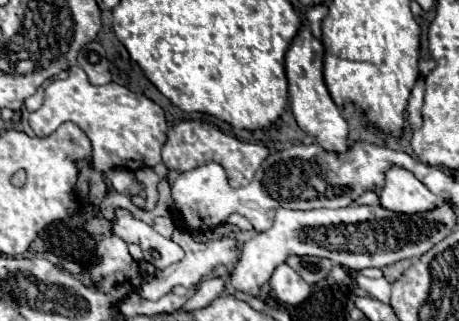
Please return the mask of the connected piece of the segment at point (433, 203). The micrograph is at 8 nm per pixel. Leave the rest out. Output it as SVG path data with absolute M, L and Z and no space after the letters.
M393 167L385 175L385 187L379 195L381 207L397 213L425 213L441 205L441 199L433 195L413 173Z

